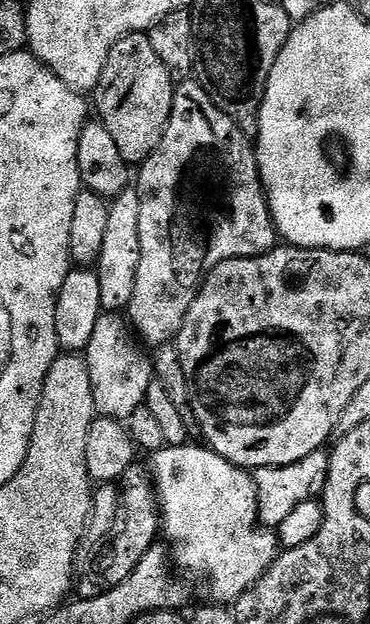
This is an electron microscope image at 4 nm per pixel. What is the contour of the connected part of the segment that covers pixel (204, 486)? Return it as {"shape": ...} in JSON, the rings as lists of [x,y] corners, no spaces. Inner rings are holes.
{"shape":[[[207,445],[170,447],[151,452],[151,482],[160,509],[163,538],[168,538],[170,559],[177,568],[189,571],[196,579],[208,582],[211,602],[216,605],[232,605],[242,597],[270,569],[282,548],[277,532],[260,522],[260,506],[256,496],[255,478],[245,468],[226,461]]]}

